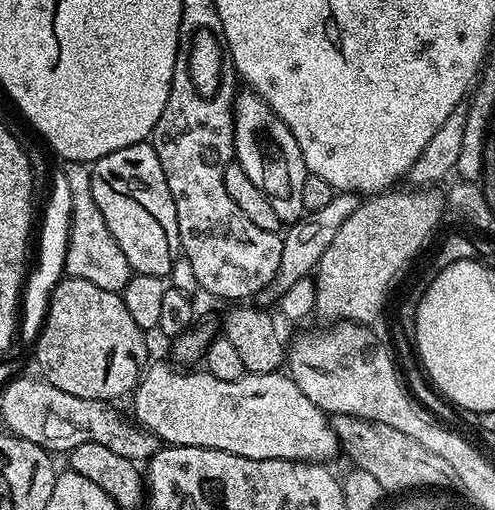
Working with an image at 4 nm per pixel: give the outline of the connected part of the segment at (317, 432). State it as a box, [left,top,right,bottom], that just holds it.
[131,362,339,464]

